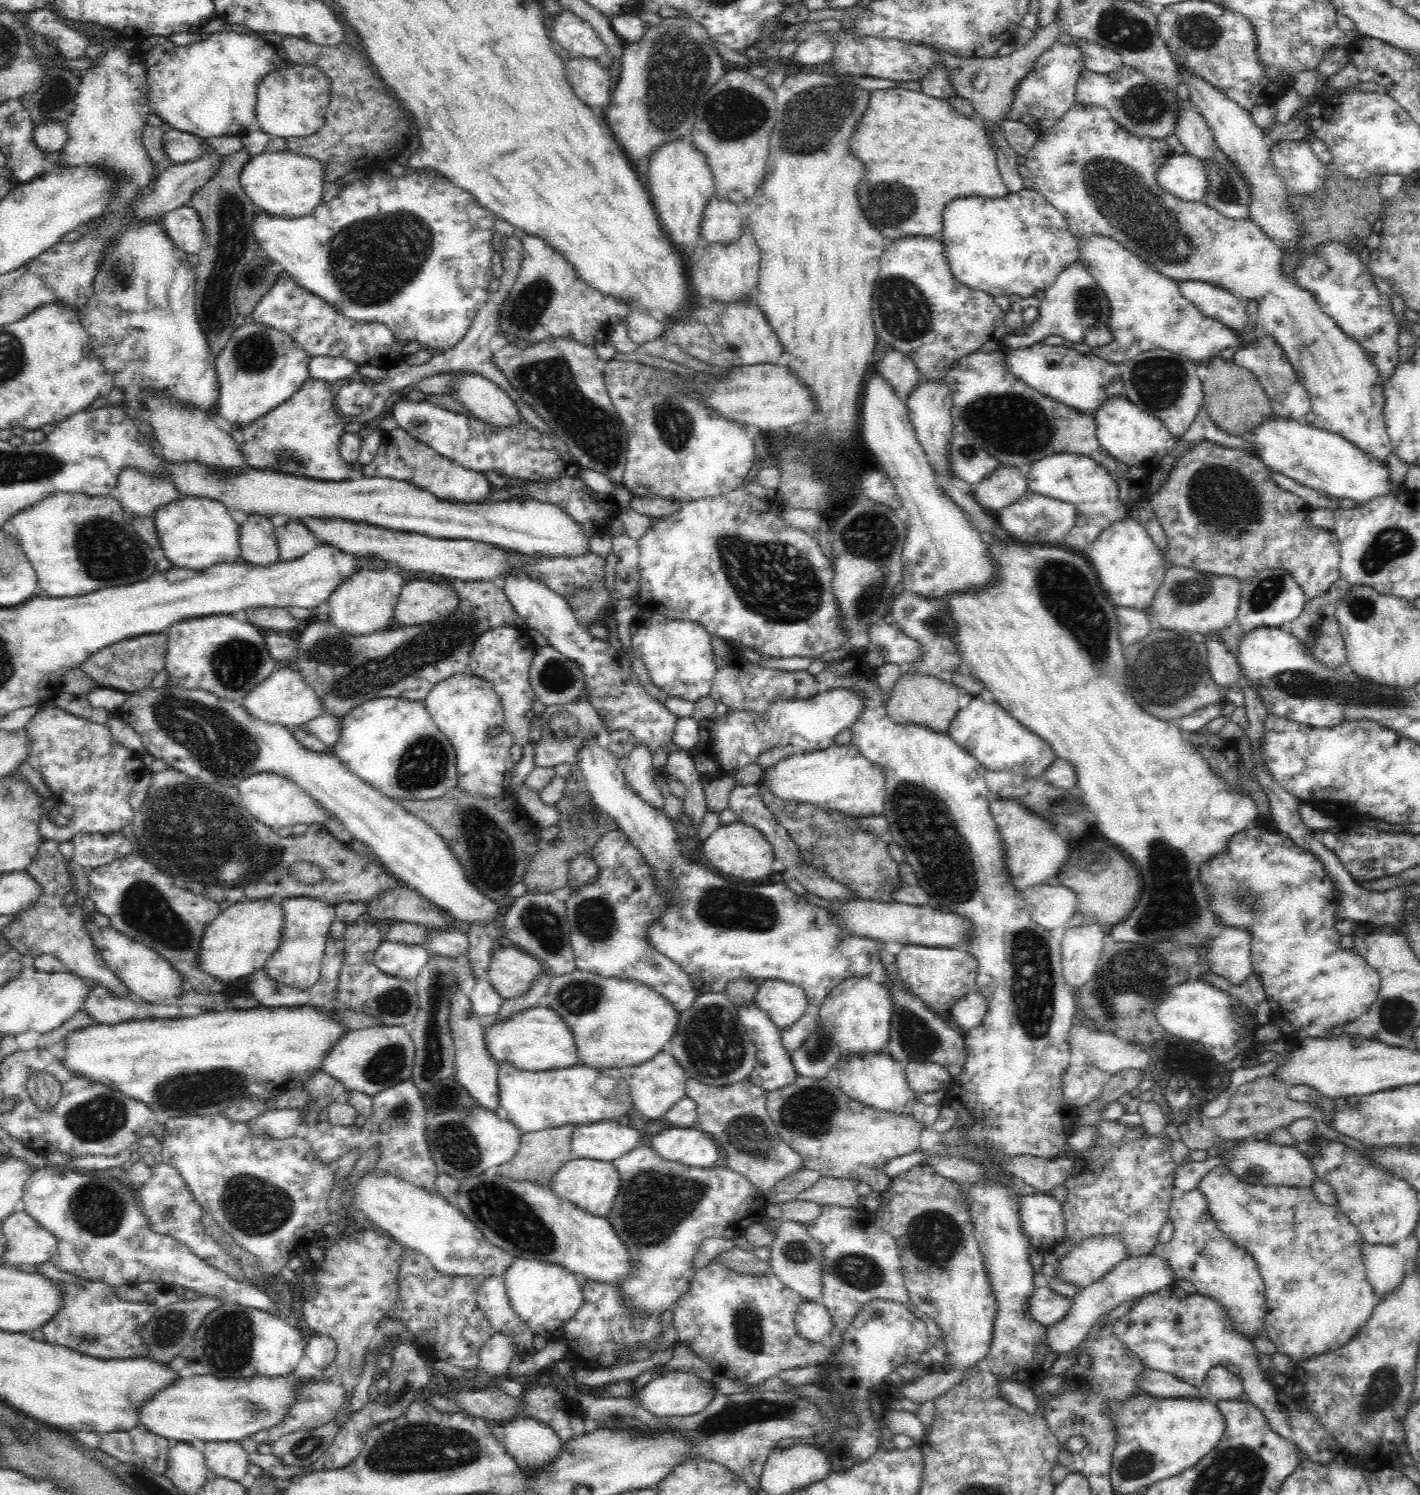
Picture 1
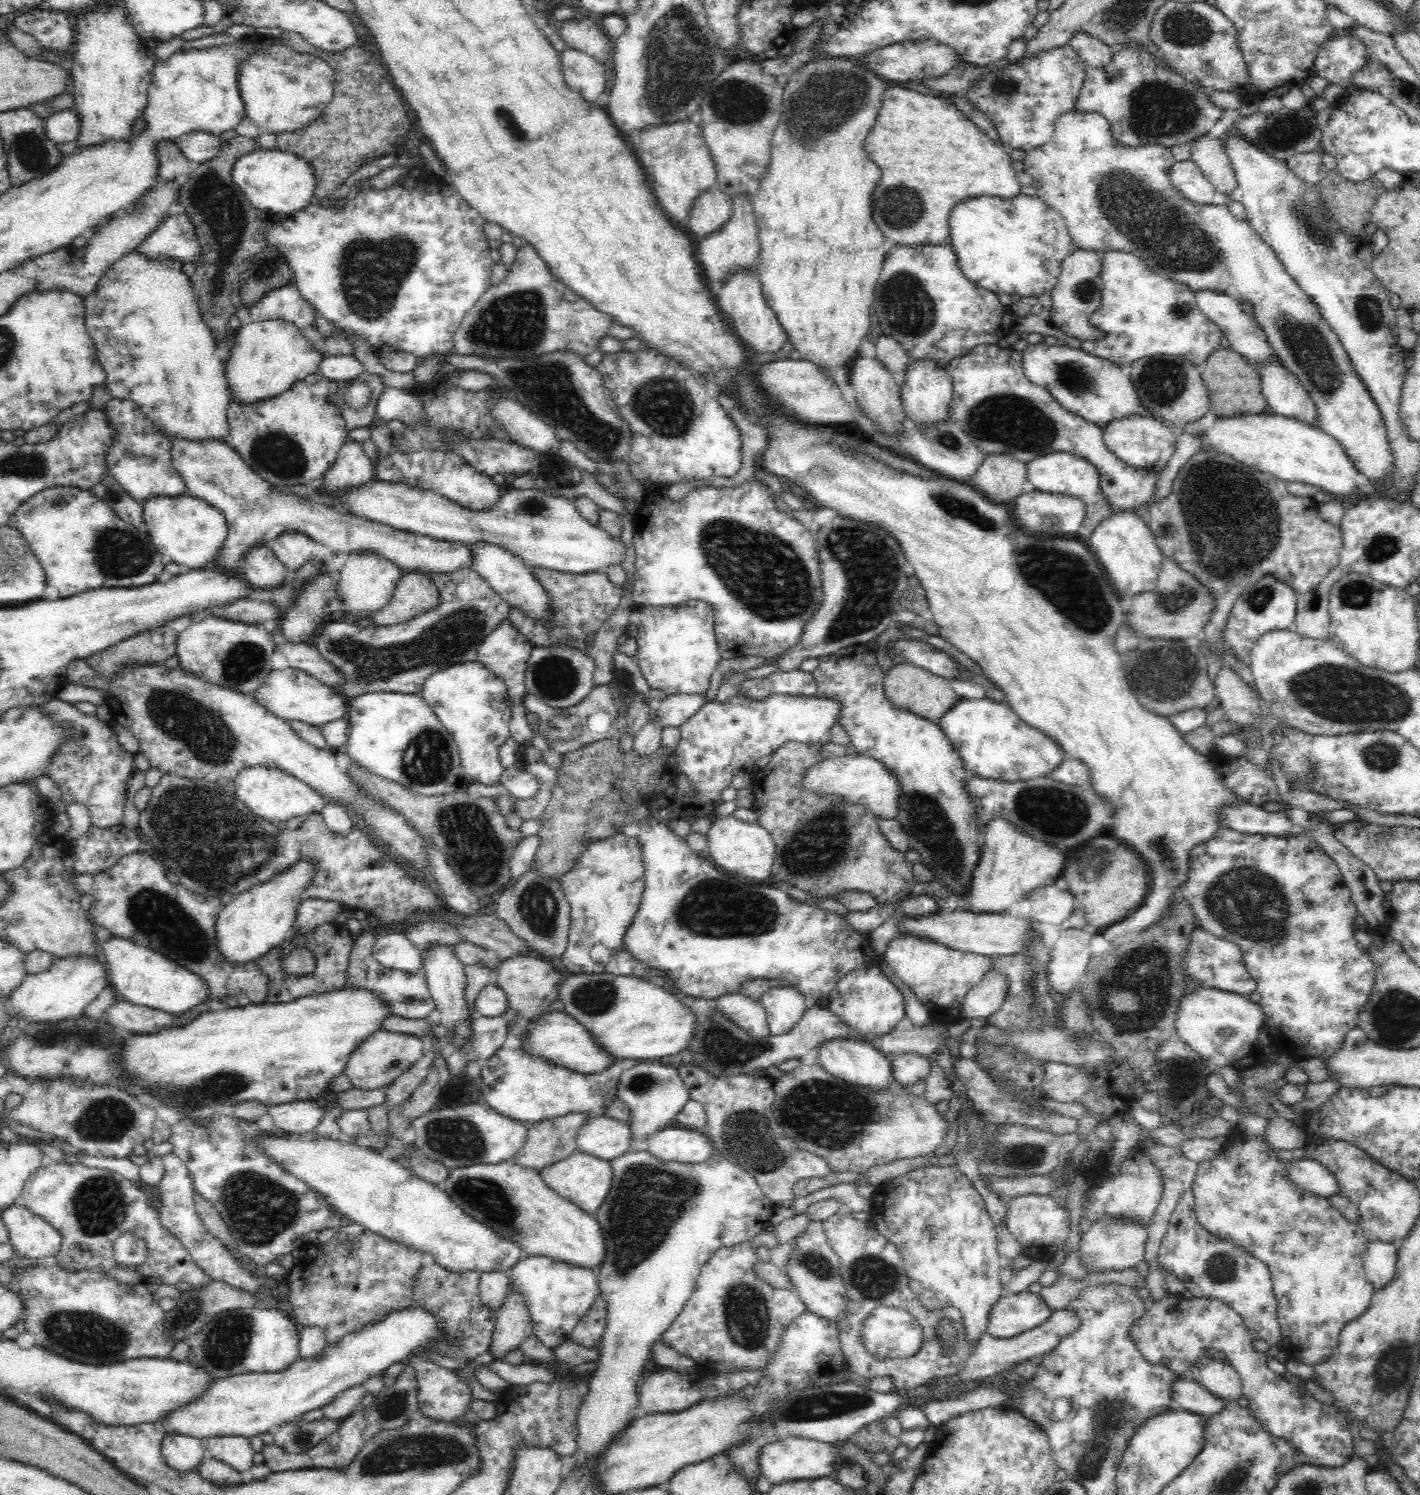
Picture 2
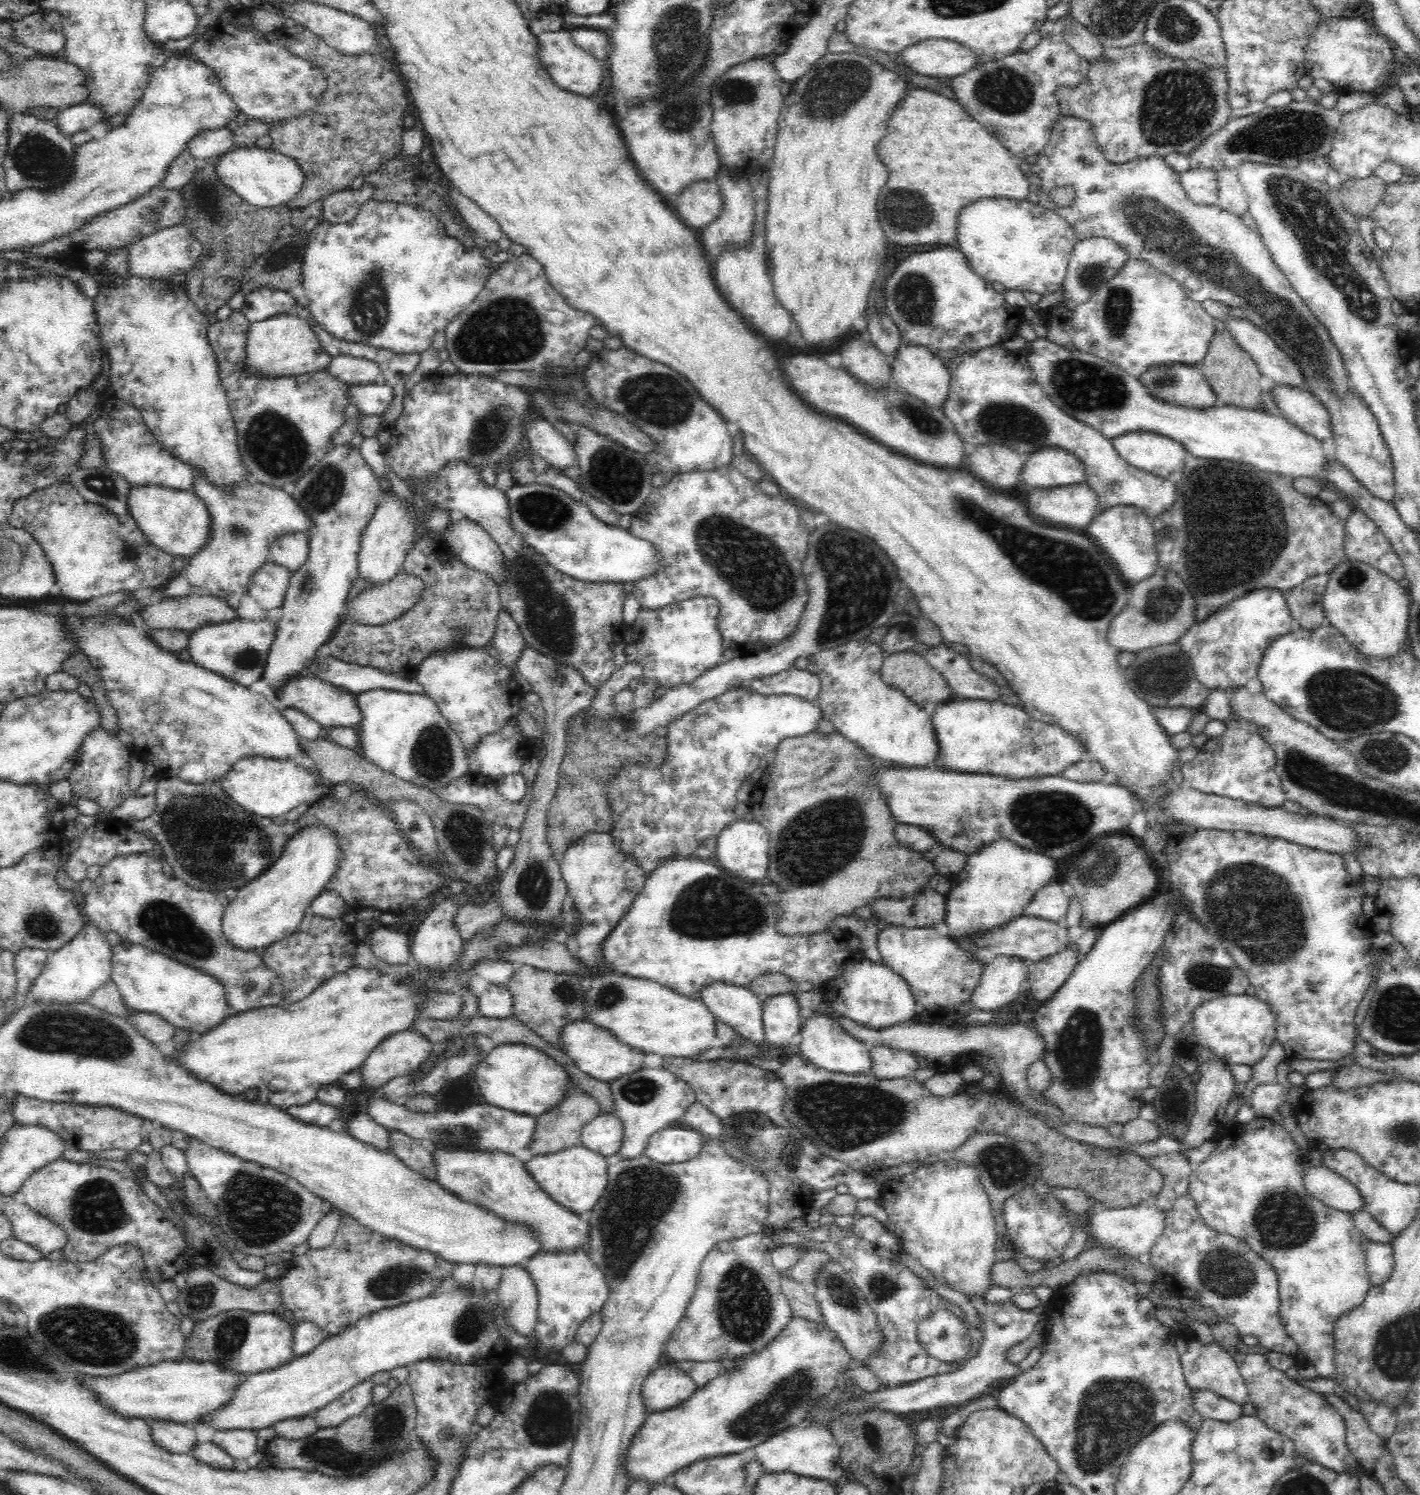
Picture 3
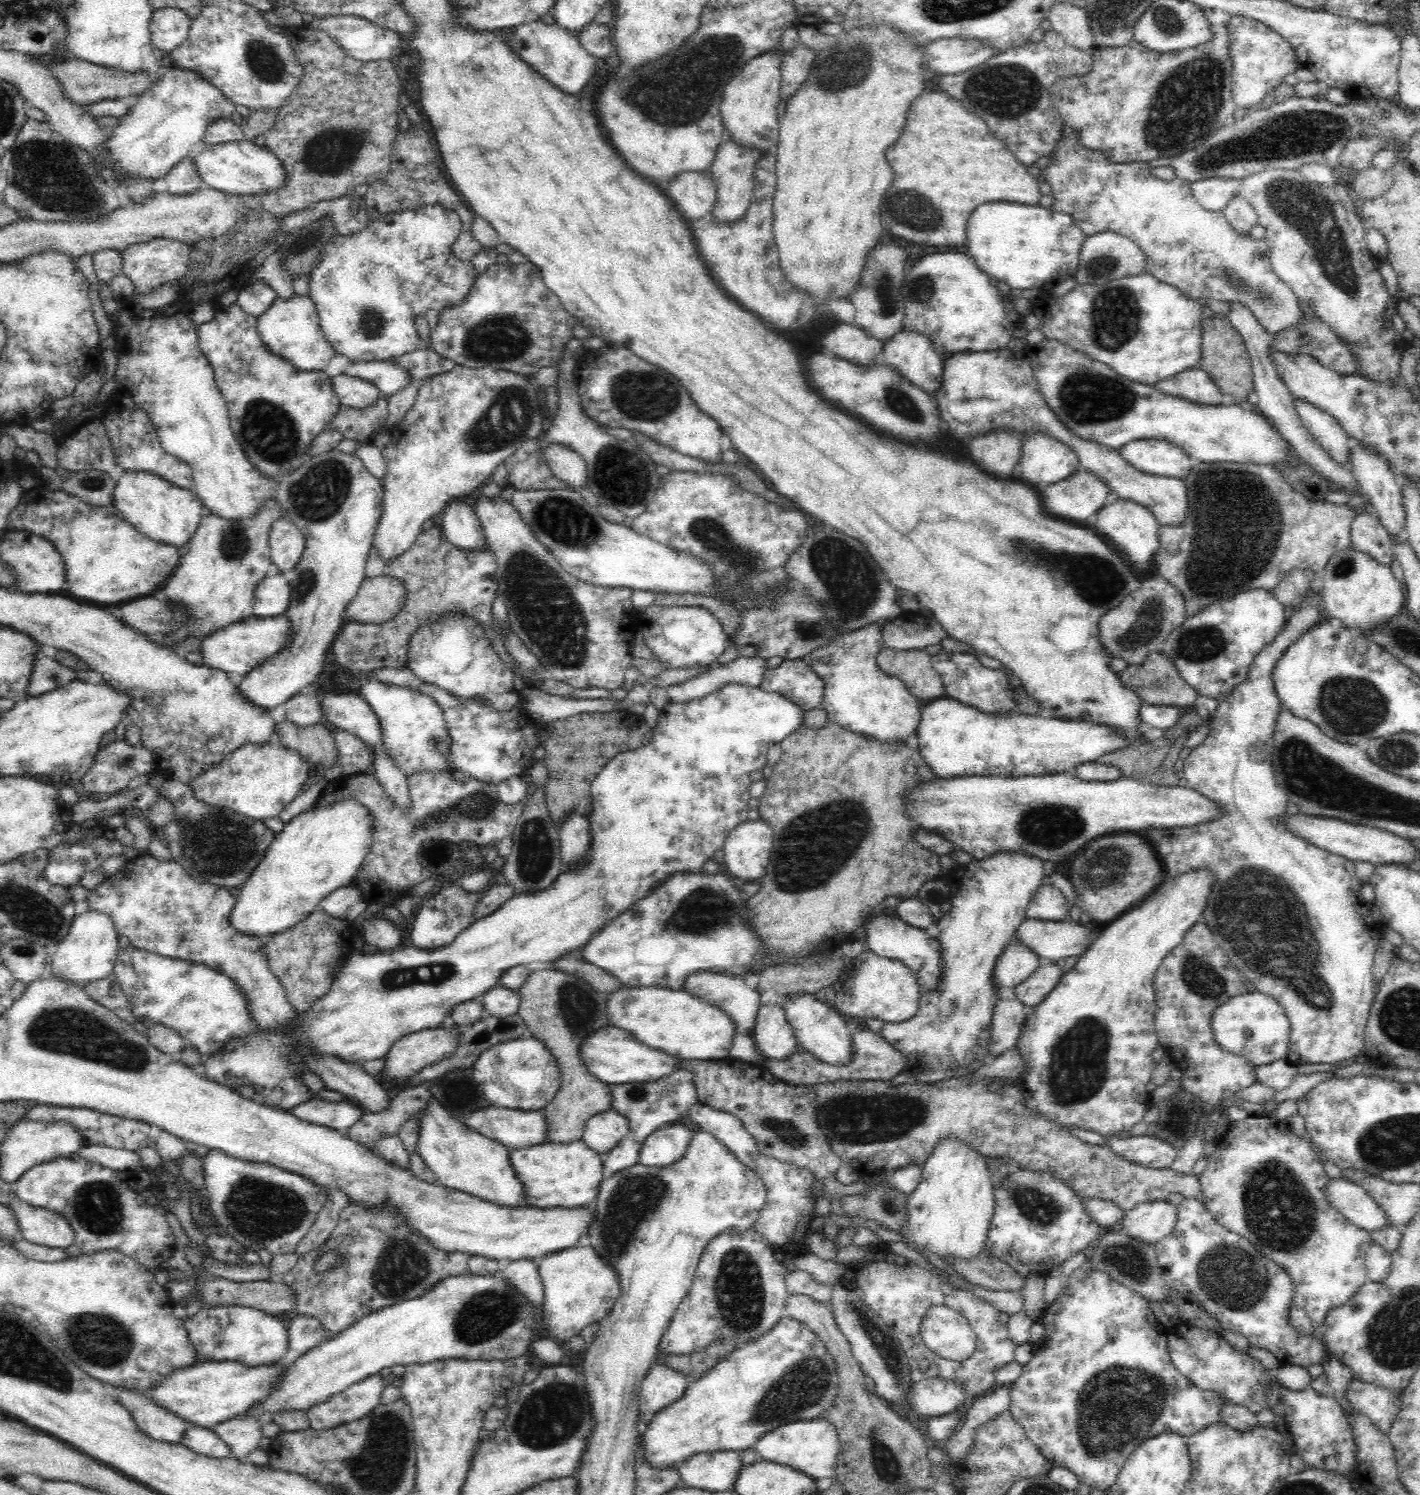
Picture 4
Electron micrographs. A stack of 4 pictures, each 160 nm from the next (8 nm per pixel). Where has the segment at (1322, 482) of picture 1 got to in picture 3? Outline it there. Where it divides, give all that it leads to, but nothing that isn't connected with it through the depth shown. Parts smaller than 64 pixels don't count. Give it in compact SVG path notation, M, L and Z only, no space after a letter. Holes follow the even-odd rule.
M1047 339L1030 341L1027 347L1030 349L1027 360L1032 375L1043 388L1043 391L1056 403L1056 406L1059 406L1072 418L1089 424L1110 441L1122 434L1139 431L1152 432L1180 442L1180 445L1186 446L1189 450L1189 456L1192 457L1241 462L1262 472L1292 479L1313 478L1317 482L1324 479L1328 463L1334 461L1326 455L1322 441L1312 437L1282 415L1267 408L1248 410L1236 406L1214 406L1209 409L1198 410L1192 407L1174 405L1174 403L1164 403L1164 401L1152 397L1146 387L1142 386L1140 380L1128 376L1126 372L1122 372L1114 364L1110 364L1110 362L1093 354L1080 352L1076 349L1067 350L1066 346L1056 345Z

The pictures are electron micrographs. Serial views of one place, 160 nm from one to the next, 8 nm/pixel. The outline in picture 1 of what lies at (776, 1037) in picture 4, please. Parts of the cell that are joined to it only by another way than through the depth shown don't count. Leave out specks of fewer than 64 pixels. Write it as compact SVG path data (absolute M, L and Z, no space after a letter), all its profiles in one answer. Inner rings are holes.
M764 979L756 990L752 1004L783 1030L804 1014L809 1002L800 986L782 980Z

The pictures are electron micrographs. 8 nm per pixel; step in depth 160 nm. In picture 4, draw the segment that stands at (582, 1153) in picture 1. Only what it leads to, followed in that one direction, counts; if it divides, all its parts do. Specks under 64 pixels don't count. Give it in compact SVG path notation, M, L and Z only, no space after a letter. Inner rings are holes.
M610 1108L589 1118L581 1141L598 1154L609 1153L628 1134L628 1121L624 1115Z

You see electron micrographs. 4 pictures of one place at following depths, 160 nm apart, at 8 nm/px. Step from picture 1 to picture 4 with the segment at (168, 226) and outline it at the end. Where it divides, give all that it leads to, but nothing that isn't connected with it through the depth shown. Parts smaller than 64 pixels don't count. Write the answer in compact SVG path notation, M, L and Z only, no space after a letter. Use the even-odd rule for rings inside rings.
M152 238L138 242L123 250L120 254L122 272L132 281L137 294L146 294L157 290L164 282L178 281L188 272L192 246L175 238Z

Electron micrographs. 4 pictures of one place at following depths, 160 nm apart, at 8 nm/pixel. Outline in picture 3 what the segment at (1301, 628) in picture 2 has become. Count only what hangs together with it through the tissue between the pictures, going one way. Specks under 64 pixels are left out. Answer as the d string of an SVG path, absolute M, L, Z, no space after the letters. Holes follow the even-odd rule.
M1322 574L1284 592L1291 617L1304 630L1316 630L1326 624L1323 596L1329 580L1330 574Z

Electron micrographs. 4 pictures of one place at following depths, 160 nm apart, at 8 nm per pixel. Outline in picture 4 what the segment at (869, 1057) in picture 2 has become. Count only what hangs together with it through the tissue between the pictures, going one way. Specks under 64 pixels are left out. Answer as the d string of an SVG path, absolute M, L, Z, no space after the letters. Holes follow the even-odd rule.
M816 995L787 996L783 1007L793 1028L799 1051L810 1052L819 1062L829 1066L846 1066L854 1058L849 1021L834 1007L816 999Z

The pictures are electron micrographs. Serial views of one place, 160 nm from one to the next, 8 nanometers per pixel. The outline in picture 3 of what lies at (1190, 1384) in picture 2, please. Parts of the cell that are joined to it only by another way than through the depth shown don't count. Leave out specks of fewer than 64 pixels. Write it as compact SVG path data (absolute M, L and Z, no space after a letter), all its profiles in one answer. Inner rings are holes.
M1192 1388L1192 1405L1200 1416L1200 1422L1205 1420L1236 1420L1242 1414L1241 1406L1226 1398L1216 1395L1210 1390Z

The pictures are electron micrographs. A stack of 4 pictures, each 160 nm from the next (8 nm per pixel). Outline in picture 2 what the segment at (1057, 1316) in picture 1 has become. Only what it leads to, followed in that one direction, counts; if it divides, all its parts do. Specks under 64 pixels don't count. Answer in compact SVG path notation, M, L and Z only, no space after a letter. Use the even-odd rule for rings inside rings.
M1028 1289L1016 1294L1003 1293L998 1303L992 1307L988 1320L988 1333L997 1339L1010 1339L1043 1324L1054 1311L1056 1310L1042 1301L1039 1293L1030 1292Z

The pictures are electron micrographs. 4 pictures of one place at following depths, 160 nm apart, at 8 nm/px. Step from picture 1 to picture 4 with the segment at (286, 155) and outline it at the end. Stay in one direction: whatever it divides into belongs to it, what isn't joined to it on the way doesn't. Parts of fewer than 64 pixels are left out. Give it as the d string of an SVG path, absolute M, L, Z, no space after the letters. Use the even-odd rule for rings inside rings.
M246 140L205 146L205 149L195 156L195 165L204 187L222 191L227 195L259 197L277 191L287 183L287 170L282 161L265 147L260 147L255 142Z

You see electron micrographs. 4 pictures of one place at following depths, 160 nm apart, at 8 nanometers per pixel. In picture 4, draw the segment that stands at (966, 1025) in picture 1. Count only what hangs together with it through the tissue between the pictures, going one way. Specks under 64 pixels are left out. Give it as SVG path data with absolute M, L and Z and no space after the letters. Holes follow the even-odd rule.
M1011 940L997 958L992 970L994 983L994 1002L999 998L998 992L1006 988L1016 988L1022 984L1040 965L1040 958L1018 941Z

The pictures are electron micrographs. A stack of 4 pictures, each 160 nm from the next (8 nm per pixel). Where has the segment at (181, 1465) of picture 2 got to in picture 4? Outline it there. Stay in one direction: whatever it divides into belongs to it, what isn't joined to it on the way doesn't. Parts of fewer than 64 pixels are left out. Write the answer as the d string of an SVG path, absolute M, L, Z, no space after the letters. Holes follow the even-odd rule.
M124 1388L117 1402L132 1413L138 1428L151 1439L181 1444L182 1437L187 1433L183 1418L157 1406L142 1392L130 1392L130 1389Z

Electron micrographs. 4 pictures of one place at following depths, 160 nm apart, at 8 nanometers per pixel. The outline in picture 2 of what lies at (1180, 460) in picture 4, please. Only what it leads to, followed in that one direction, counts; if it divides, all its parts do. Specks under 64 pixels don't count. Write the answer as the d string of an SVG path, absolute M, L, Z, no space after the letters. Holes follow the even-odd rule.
M1130 414L1114 418L1103 427L1103 442L1124 464L1157 474L1166 466L1176 448L1178 434L1149 414Z

